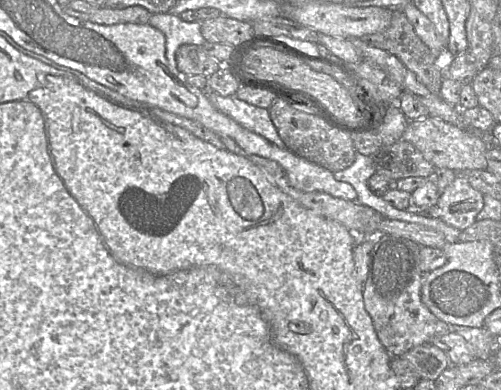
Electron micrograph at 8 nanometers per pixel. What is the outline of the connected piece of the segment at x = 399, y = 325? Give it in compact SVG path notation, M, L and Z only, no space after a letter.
M387 233L369 236L377 236L377 241L372 248L369 274L363 285L363 300L378 339L386 351L392 357L401 357L410 349L429 344L434 337L450 332L451 326L437 318L422 302L421 288L426 274L419 269L421 246L410 239Z

